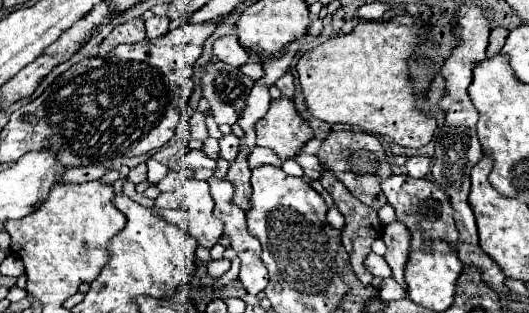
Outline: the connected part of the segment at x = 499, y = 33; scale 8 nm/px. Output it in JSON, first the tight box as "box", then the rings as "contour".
{"box":[487,26,507,54],"contour":[[[497,26],[491,30],[491,36],[489,36],[489,46],[487,46],[487,54],[497,54],[497,50],[503,48],[505,44],[505,38],[507,38],[507,30]]]}

